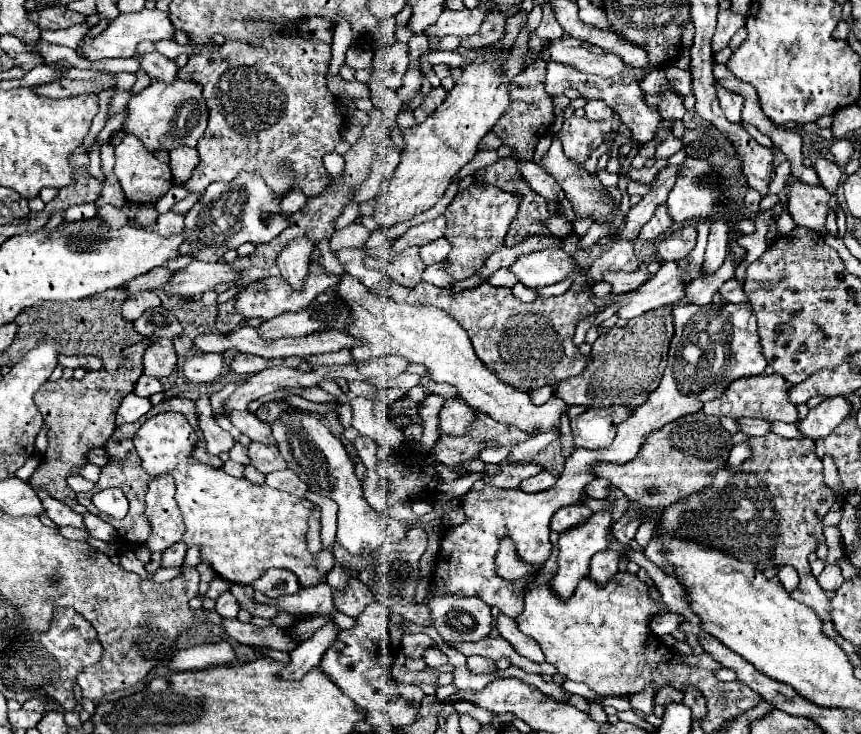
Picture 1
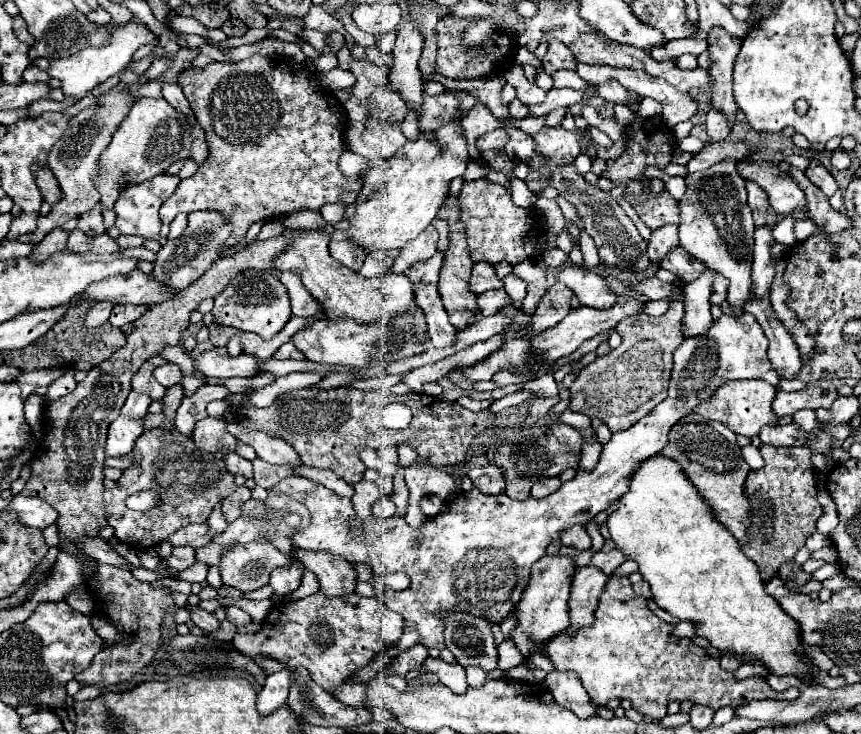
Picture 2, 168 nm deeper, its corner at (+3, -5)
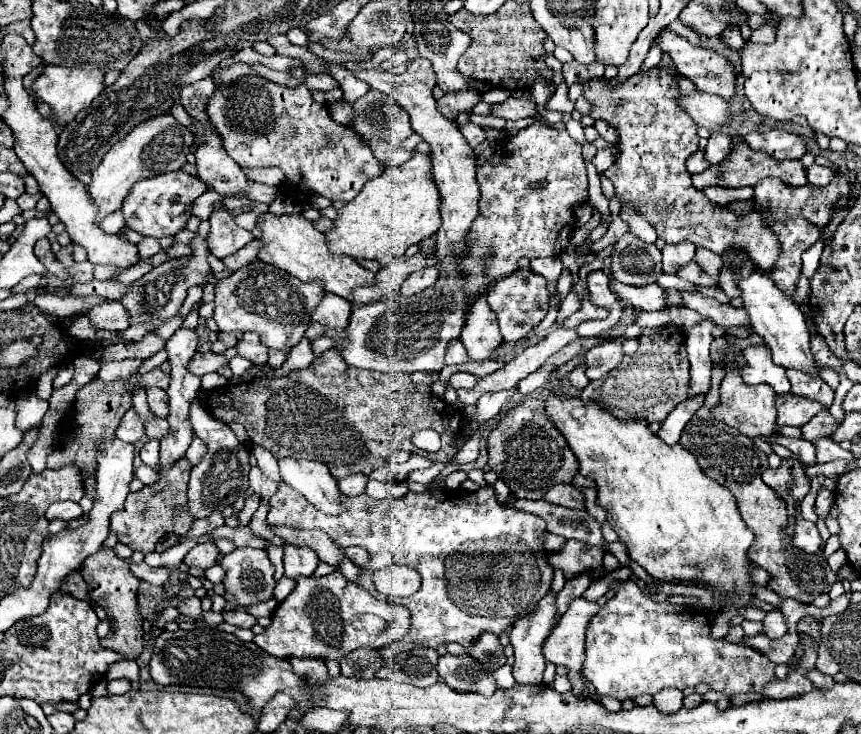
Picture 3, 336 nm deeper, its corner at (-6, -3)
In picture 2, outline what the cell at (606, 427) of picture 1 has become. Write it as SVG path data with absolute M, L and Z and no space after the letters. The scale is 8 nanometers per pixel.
M553 420L549 424L549 432L543 434L543 436L523 440L519 444L499 442L493 462L503 472L505 494L513 500L525 500L525 498L529 498L531 486L537 484L539 480L559 476L561 472L565 472L569 468L577 468L577 462L579 462L579 456L581 456L581 444L583 444L581 434L567 424L561 426L561 422L557 422L557 420Z

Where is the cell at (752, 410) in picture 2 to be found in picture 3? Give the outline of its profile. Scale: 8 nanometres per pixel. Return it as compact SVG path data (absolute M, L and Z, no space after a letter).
M728 372L726 378L720 384L720 402L712 408L712 416L716 420L722 420L724 424L740 430L748 438L768 438L776 432L776 406L774 406L776 392L768 384L750 386L746 384L740 374Z

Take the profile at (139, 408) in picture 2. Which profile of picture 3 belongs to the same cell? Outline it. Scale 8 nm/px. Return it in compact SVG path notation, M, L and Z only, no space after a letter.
M130 408L124 414L124 418L122 418L122 422L120 422L118 430L116 430L116 436L122 438L124 442L136 442L136 440L140 440L144 436L144 426L142 426L142 420L140 420L136 408Z

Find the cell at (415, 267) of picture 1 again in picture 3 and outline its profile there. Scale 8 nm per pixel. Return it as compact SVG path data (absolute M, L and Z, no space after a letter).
M450 340L446 346L446 364L462 364L468 362L468 354L460 340Z

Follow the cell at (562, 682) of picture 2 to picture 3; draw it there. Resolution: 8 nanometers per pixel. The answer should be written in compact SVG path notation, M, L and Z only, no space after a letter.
M582 596L574 598L572 604L568 606L566 614L560 618L556 630L552 630L552 638L548 638L548 642L544 642L544 658L548 658L548 662L552 664L562 664L568 668L568 680L572 684L572 694L578 698L586 698L588 696L588 688L582 682L582 666L584 666L584 644L586 644L586 628L592 622L592 618L600 612L598 602L590 602Z

